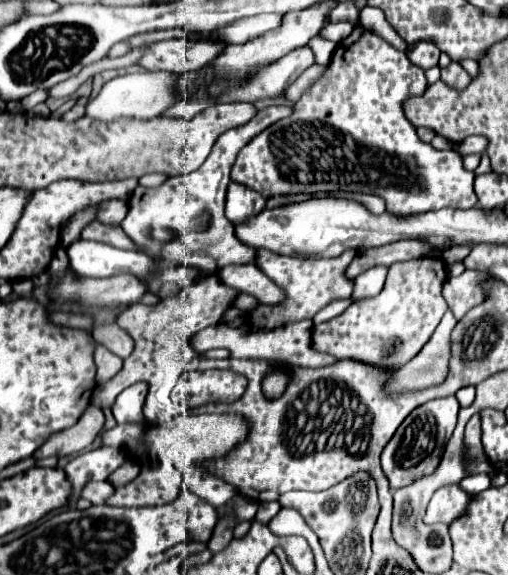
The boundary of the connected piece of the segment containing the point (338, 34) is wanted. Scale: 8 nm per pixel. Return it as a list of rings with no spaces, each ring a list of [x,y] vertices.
[[[337,23],[337,25],[325,25],[323,31],[321,31],[321,37],[327,39],[327,41],[343,41],[347,35],[351,35],[353,31],[353,25],[351,23]]]

